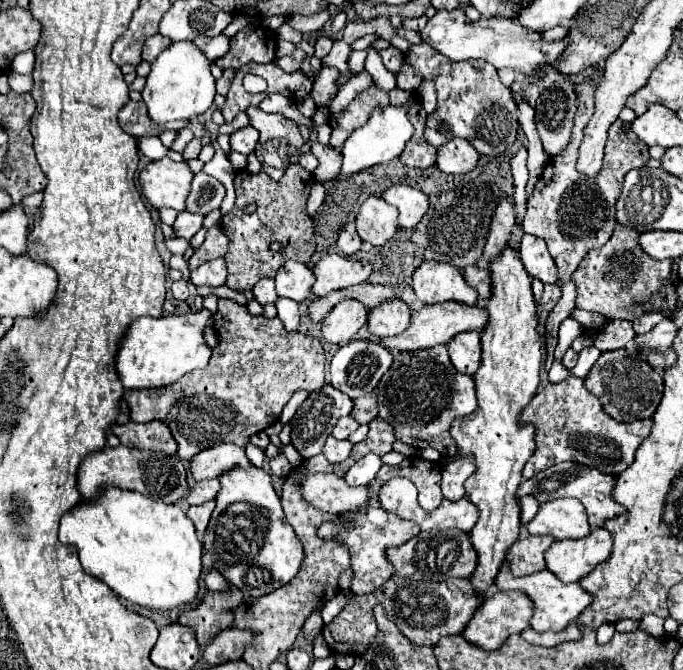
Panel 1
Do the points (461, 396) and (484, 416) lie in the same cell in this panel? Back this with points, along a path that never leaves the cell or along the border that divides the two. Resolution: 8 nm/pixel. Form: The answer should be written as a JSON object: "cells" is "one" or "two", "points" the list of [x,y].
{"cells":"two","points":[[458,446],[450,434],[454,420],[459,417],[470,416],[472,412],[475,412],[475,409],[478,409],[473,376]]}

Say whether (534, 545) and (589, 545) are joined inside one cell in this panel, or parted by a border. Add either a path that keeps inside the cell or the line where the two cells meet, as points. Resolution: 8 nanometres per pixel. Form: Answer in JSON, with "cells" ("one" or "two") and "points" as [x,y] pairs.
{"cells":"two","points":[[547,569],[545,553],[548,551],[548,548],[550,548],[550,546],[555,541]]}

